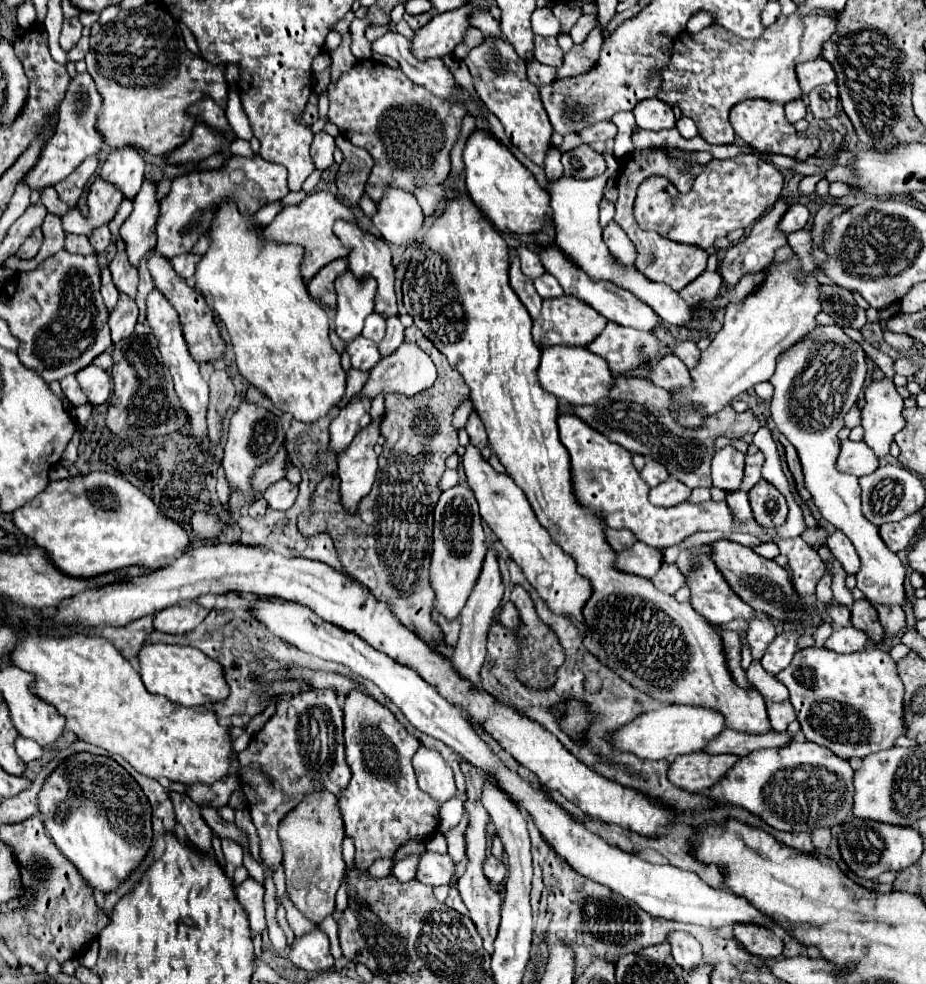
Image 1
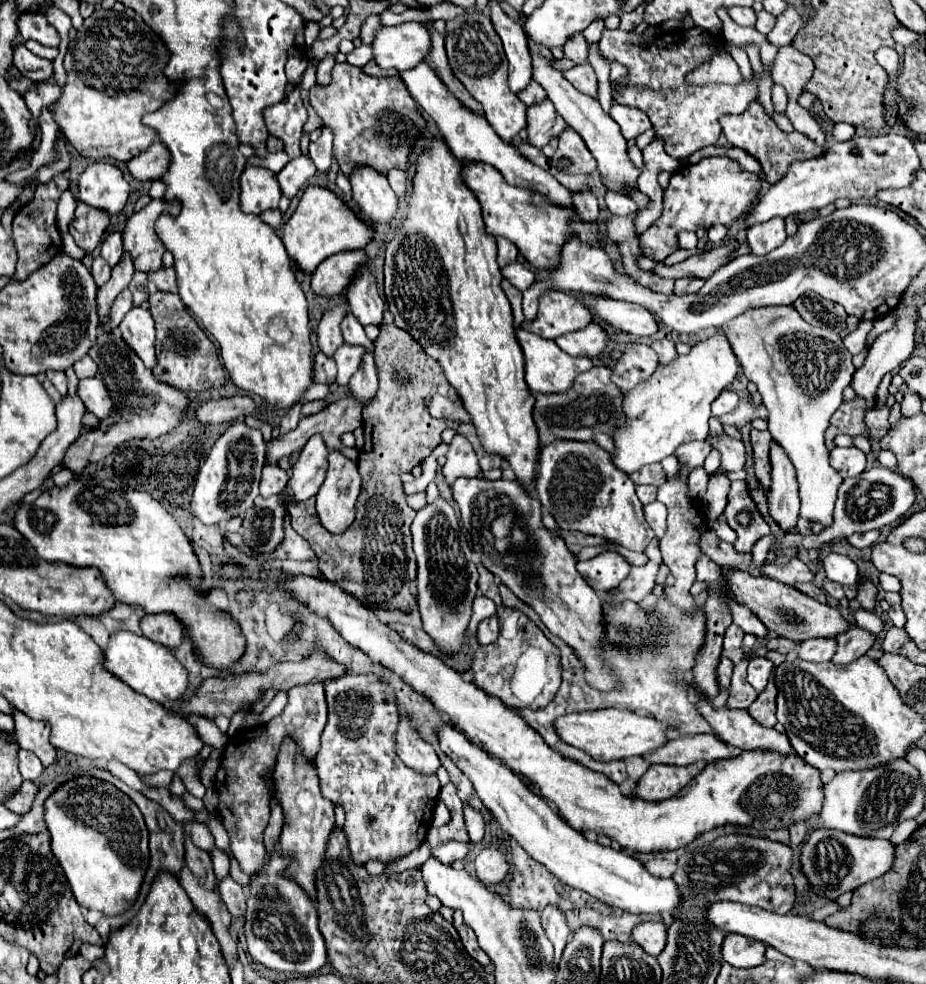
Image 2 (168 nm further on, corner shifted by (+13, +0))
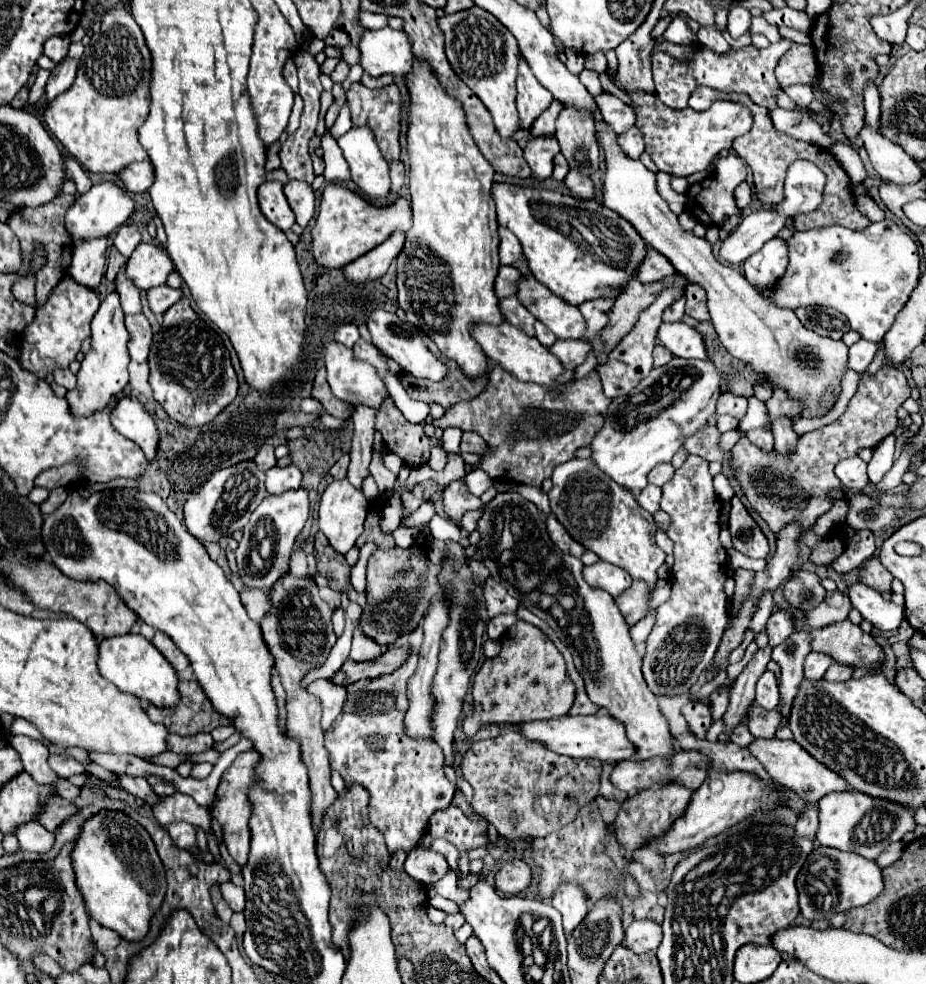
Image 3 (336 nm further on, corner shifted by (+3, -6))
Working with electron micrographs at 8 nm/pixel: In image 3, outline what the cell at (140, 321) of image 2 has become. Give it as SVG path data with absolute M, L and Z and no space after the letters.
M143 313L125 315L125 327L129 331L127 349L129 349L129 355L131 355L131 361L137 361L137 363L147 361L147 355L149 355L149 349L151 349L151 339L153 339L149 321L145 319Z

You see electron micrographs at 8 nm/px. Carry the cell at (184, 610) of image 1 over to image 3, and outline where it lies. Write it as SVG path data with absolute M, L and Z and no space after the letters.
M155 631L153 645L161 651L161 655L163 655L171 665L173 665L173 669L175 669L177 673L181 673L183 669L189 667L189 661L185 659L185 655L179 651L179 647L175 647L175 643L173 643L165 633Z

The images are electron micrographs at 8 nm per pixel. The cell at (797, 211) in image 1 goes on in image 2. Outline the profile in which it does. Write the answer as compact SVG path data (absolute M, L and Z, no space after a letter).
M773 217L773 221L765 221L765 225L753 225L747 235L747 243L753 255L767 255L769 251L777 249L785 239L787 235L783 217Z

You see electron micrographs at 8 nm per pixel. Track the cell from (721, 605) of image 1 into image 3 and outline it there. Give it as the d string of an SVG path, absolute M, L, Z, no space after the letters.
M775 611L767 621L767 633L769 633L771 647L777 647L779 643L783 643L793 631L795 631L795 623L793 623L791 611Z

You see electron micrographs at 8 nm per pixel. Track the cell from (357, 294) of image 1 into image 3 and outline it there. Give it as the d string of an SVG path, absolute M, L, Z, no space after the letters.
M329 343L327 345L327 349L325 349L325 369L327 369L327 383L333 391L333 395L341 401L351 403L353 407L367 405L371 409L379 409L383 405L383 401L387 397L391 397L387 387L385 387L385 381L379 377L375 367L371 367L369 363L357 361L353 351L343 347L341 343Z

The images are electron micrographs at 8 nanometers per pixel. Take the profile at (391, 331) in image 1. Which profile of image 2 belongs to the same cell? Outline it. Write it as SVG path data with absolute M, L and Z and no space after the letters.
M365 351L365 357L361 361L361 369L351 377L349 389L365 405L373 399L373 395L377 391L377 365L375 365L373 351Z

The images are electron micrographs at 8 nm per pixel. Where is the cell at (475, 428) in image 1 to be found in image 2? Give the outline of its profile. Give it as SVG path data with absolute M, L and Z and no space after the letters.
M455 433L453 441L451 441L451 449L447 453L447 463L443 465L443 475L445 475L445 481L449 485L453 485L453 481L457 477L481 475L477 455L475 455L475 451L465 435Z

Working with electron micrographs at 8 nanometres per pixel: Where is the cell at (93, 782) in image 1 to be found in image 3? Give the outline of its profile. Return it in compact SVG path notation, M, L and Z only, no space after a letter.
M101 811L91 817L75 843L73 867L87 913L97 923L133 943L141 941L149 933L151 917L159 911L165 899L167 883L155 845L137 821L111 811Z

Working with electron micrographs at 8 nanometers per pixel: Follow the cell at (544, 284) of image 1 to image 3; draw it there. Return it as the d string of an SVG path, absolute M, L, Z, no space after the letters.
M501 267L497 277L495 277L495 293L499 299L511 297L517 291L517 283L519 283L519 271L515 267Z

